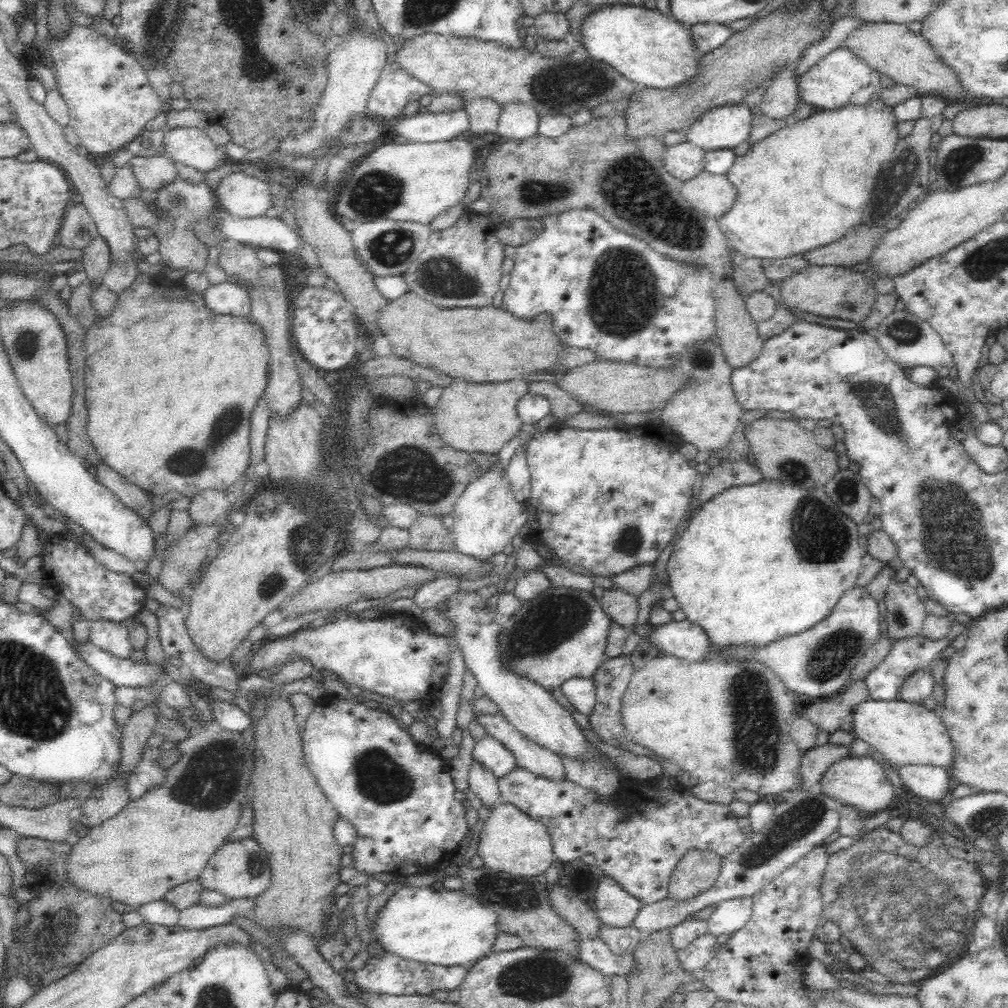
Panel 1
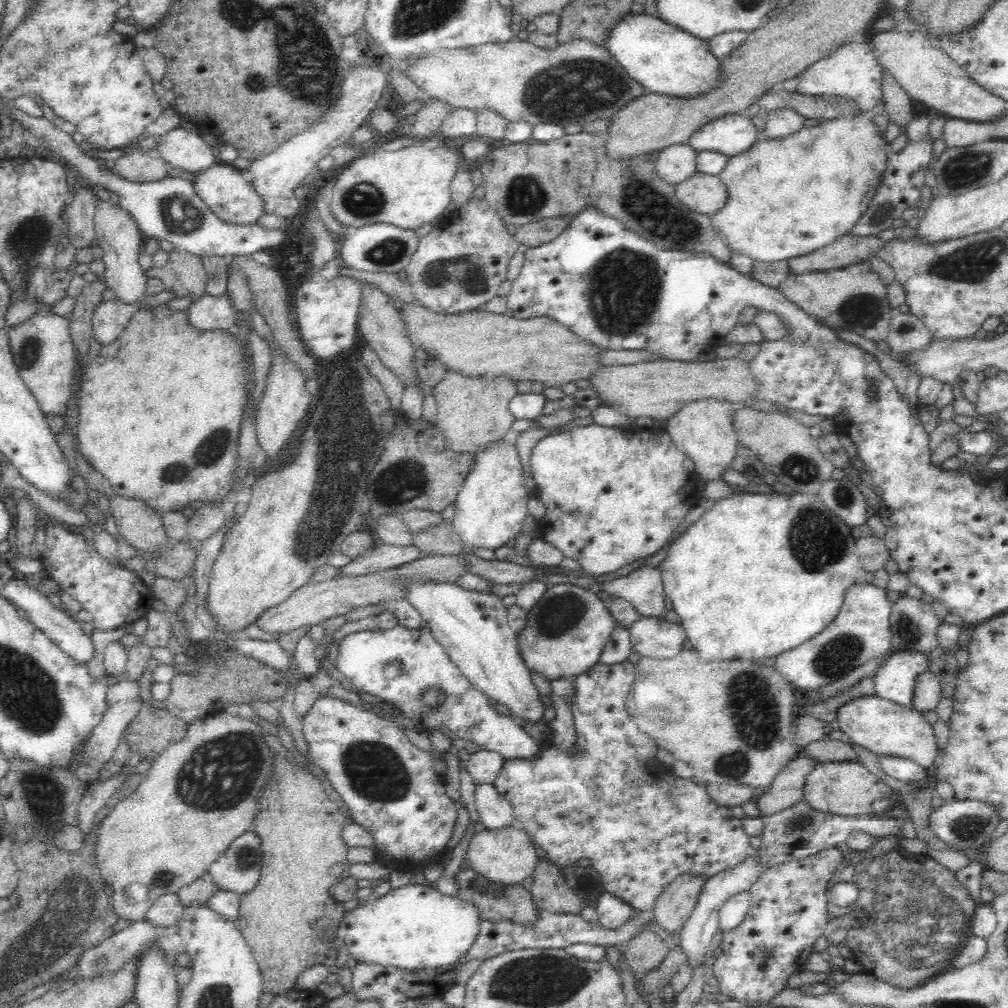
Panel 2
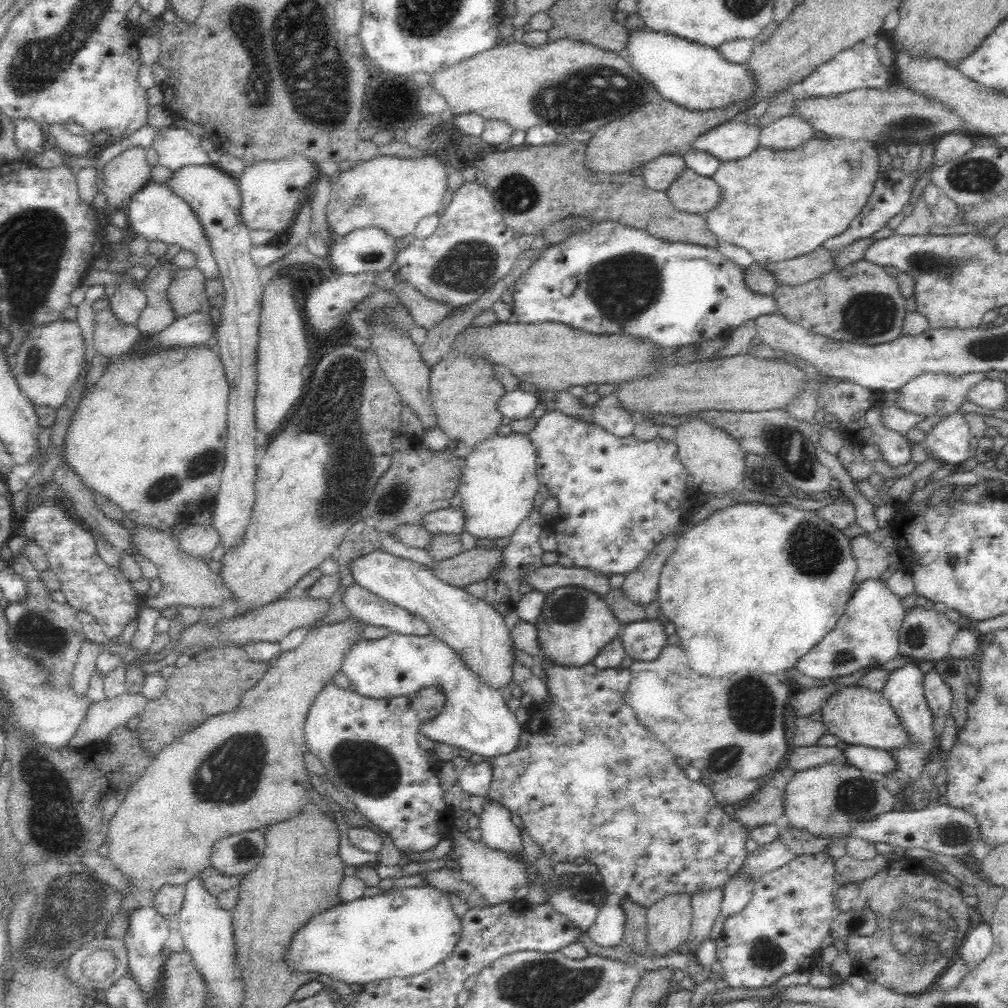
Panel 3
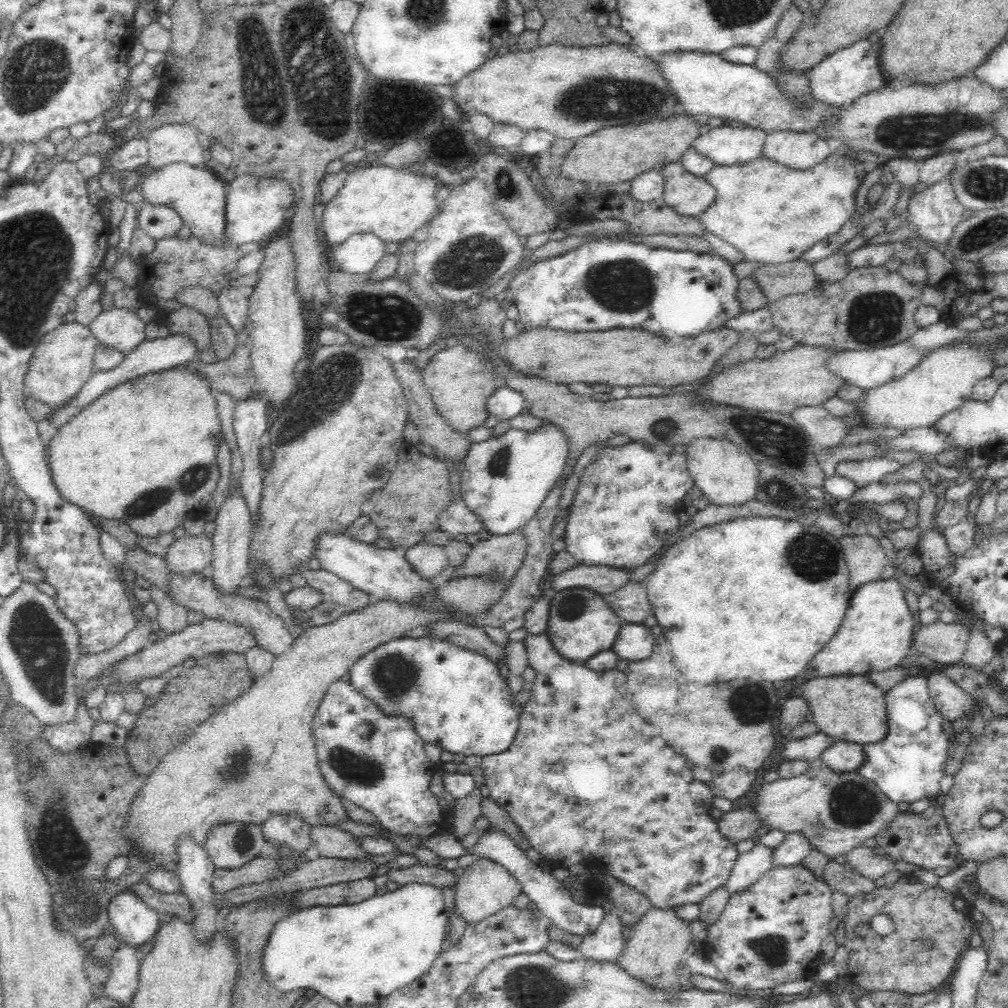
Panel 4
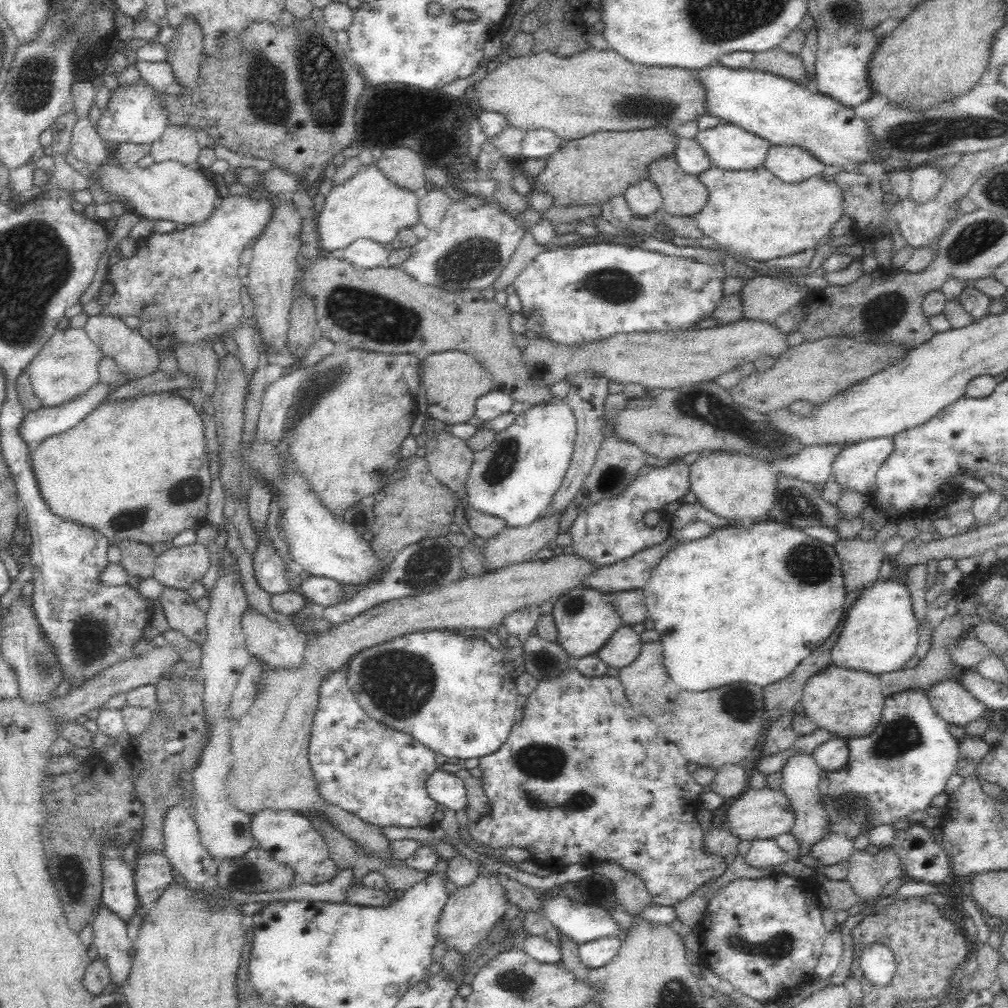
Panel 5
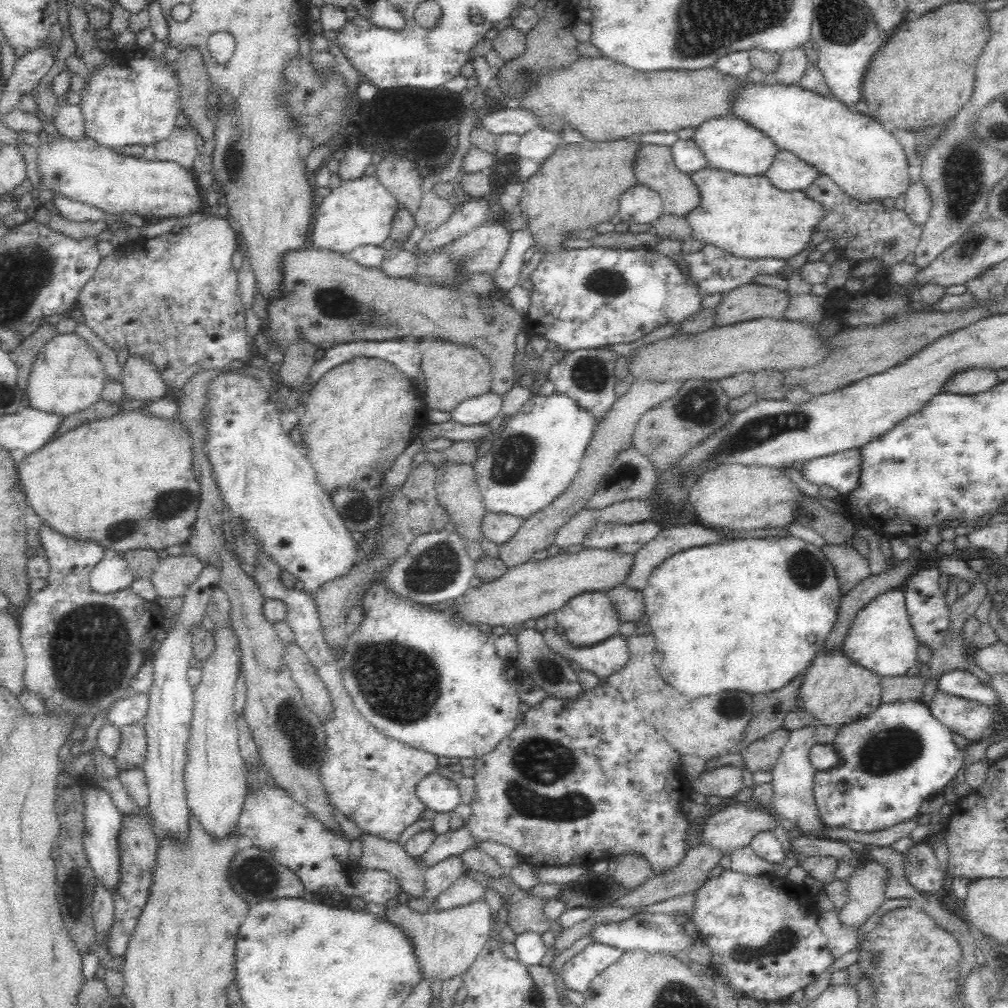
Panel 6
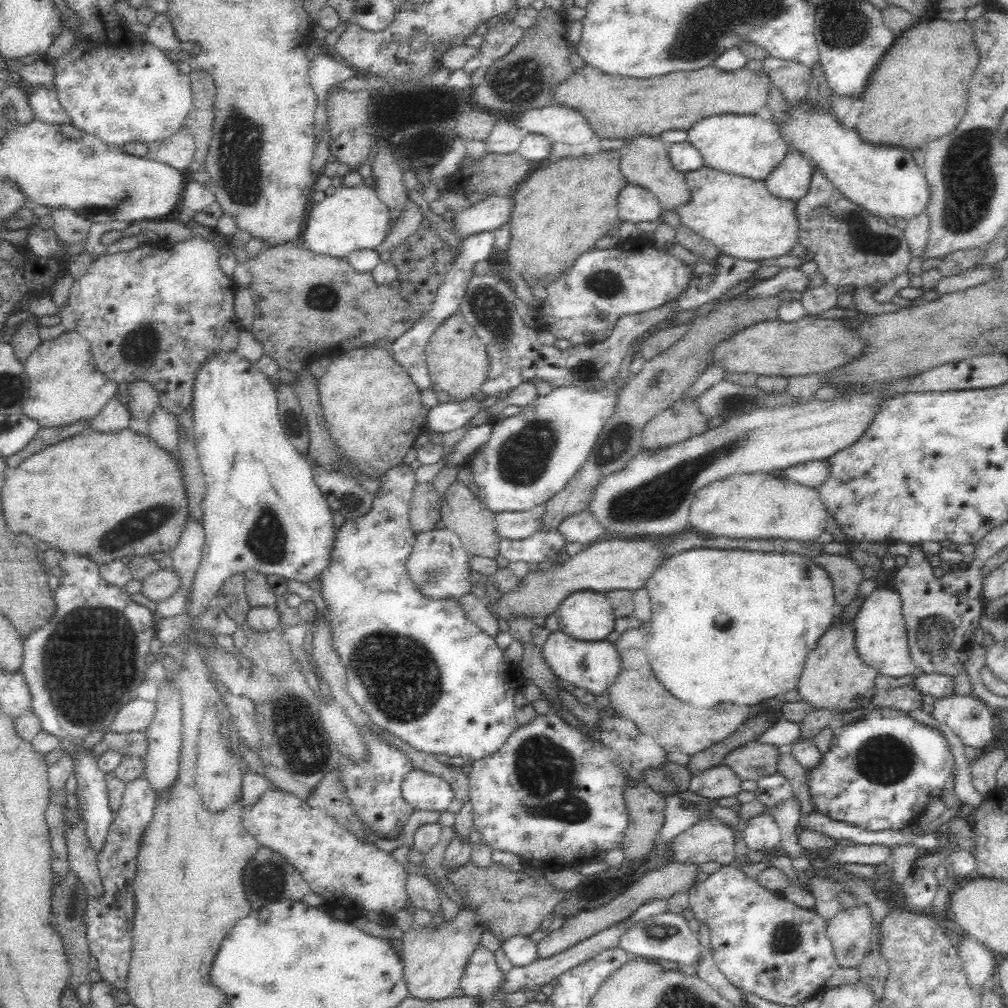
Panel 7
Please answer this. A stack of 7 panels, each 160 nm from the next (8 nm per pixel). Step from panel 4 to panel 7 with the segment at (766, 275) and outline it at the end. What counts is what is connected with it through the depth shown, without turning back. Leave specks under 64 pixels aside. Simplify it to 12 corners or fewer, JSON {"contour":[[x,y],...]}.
{"contour":[[778,295],[734,297],[629,377],[588,460],[547,500],[541,528],[643,450],[646,423],[700,378],[713,348],[778,319]]}

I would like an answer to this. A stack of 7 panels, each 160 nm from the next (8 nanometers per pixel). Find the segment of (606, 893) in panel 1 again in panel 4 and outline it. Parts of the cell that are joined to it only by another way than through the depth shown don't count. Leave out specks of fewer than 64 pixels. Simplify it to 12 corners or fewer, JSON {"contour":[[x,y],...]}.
{"contour":[[615,911],[584,936],[581,958],[614,963],[624,948]]}

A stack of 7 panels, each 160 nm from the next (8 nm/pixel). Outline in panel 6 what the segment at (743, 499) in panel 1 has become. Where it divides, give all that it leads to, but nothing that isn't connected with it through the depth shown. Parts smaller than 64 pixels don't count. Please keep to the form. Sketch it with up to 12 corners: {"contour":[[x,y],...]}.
{"contour":[[796,537],[687,548],[644,595],[690,698],[785,688],[839,582]]}

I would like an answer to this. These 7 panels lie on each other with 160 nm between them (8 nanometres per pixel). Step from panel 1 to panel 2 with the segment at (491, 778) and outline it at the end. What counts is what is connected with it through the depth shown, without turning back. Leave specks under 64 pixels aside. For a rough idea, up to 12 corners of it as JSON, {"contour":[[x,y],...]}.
{"contour":[[493,784],[476,786],[479,821],[486,830],[509,827],[515,814]]}

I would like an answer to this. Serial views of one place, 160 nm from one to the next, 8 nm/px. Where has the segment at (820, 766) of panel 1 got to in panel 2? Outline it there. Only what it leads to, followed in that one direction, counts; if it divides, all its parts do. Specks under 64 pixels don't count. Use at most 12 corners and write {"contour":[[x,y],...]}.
{"contour":[[791,759],[757,793],[758,814],[770,816],[802,801],[804,778],[816,765]]}

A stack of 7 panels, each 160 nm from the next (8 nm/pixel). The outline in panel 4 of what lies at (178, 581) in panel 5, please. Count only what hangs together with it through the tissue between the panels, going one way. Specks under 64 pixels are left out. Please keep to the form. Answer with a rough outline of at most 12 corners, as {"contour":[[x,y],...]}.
{"contour":[[206,535],[178,538],[164,555],[171,575],[201,573],[213,558]]}

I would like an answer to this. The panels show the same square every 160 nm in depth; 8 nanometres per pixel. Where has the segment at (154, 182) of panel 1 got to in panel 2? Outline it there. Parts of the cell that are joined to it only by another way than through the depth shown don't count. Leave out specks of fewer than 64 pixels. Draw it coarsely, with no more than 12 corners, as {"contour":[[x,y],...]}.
{"contour":[[131,145],[113,172],[129,182],[167,176],[162,157]]}

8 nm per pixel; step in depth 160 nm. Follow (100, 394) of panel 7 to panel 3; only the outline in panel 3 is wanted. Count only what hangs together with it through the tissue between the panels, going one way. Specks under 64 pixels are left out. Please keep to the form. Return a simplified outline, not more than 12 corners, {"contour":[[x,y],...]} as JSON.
{"contour":[[76,321],[32,330],[13,375],[33,403],[58,409],[84,370]]}

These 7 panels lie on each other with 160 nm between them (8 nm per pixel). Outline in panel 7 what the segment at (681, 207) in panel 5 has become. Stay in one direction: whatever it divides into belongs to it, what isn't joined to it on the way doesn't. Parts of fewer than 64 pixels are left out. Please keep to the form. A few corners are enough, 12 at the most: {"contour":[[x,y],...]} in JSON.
{"contour":[[624,138],[618,166],[672,211],[690,199],[669,144]]}

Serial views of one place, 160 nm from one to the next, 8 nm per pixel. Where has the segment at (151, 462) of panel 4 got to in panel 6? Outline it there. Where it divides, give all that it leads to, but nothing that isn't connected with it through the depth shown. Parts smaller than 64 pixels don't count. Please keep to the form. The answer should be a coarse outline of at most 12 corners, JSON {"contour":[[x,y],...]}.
{"contour":[[140,409],[16,466],[56,533],[119,554],[186,544],[190,433]]}

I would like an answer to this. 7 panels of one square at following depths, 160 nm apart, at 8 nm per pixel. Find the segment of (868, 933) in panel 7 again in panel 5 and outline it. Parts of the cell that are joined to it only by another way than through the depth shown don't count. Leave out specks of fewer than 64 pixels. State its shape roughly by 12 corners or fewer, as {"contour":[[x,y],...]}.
{"contour":[[891,844],[877,854],[855,850],[845,880],[861,902],[872,902],[904,875]]}

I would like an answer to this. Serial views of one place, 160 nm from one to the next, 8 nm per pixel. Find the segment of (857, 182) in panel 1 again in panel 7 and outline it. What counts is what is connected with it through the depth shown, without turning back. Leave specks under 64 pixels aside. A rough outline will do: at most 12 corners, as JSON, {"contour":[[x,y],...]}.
{"contour":[[706,165],[683,176],[682,225],[722,254],[798,244],[795,202]]}

